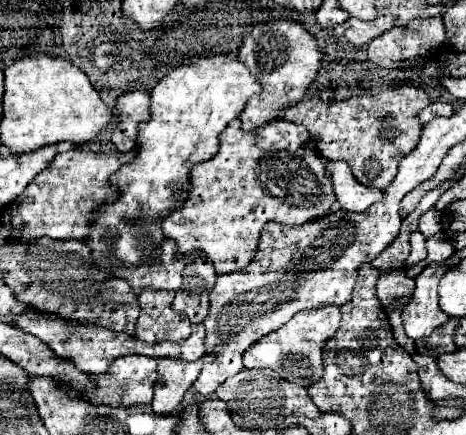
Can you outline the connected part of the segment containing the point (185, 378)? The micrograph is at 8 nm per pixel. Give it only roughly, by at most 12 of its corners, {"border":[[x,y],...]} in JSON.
{"border":[[211,356],[195,362],[157,358],[151,406],[157,416],[175,412]]}

